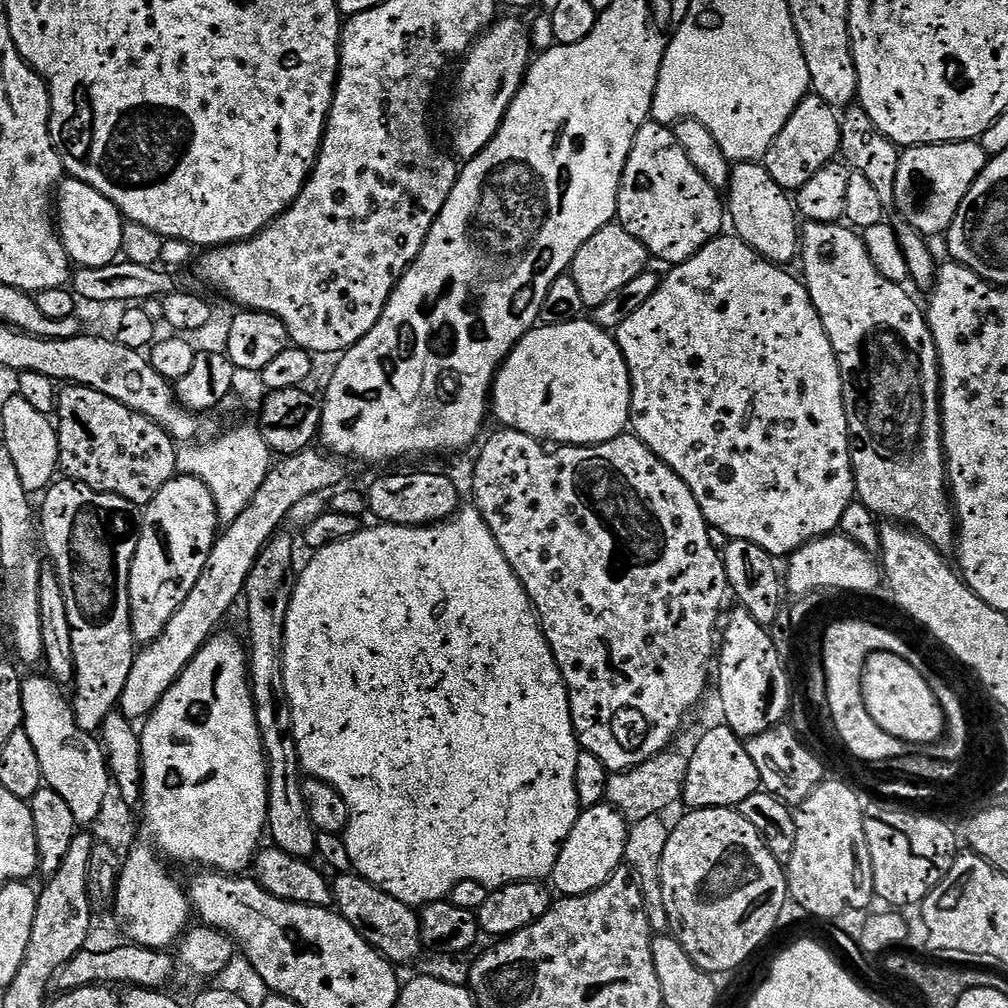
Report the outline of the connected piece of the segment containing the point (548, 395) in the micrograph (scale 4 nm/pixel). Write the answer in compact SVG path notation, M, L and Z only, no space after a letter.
M581 318L574 322L566 322L562 326L533 327L532 331L526 333L500 366L500 371L496 374L496 381L492 384L492 395L490 397L490 412L493 417L497 416L501 420L503 427L508 430L515 430L533 436L535 440L547 442L552 446L583 446L586 444L605 444L614 438L625 435L630 424L632 414L632 379L628 373L628 367L624 361L624 355L618 345L616 345L615 335L611 331L599 328L592 323L591 319Z

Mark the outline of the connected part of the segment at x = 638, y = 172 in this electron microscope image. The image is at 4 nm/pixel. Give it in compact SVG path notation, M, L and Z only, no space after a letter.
M649 122L638 130L634 138L634 146L628 155L628 161L622 174L620 193L616 203L616 220L642 246L646 246L649 257L665 260L668 266L675 266L686 262L702 246L706 246L711 240L725 231L724 216L726 217L726 204L716 193L716 188L696 169L697 161L683 152L682 146L678 146L676 133L671 127L663 128L660 124Z

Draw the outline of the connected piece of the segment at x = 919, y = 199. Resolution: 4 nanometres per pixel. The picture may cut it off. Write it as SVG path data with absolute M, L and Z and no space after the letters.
M959 140L945 144L919 144L905 148L895 161L897 177L894 179L894 208L900 211L899 219L913 227L925 238L943 237L962 206L962 198L970 194L970 186L982 174L989 162L984 147L975 140Z

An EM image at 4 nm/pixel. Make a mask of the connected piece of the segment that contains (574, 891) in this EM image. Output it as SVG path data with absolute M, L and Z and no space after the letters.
M607 802L592 804L583 809L574 822L574 830L562 842L562 850L558 854L558 862L554 862L554 870L550 884L561 897L590 894L590 890L598 890L602 882L614 874L624 864L624 851L628 841L630 825L617 808Z

